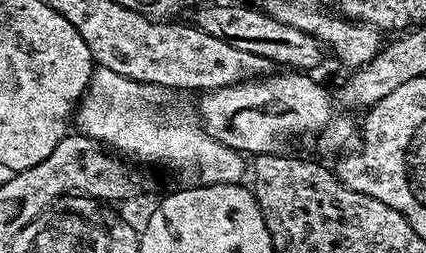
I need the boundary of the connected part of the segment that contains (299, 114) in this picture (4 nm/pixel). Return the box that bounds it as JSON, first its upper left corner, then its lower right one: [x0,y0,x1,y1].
[199,69,353,157]

